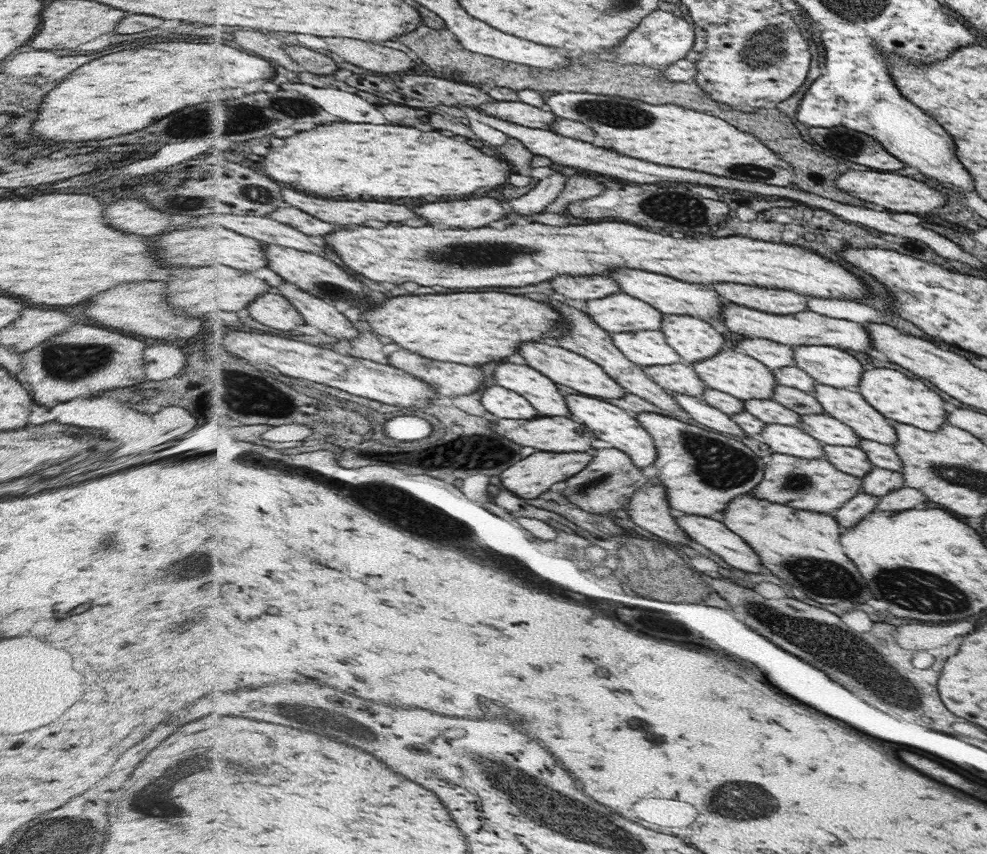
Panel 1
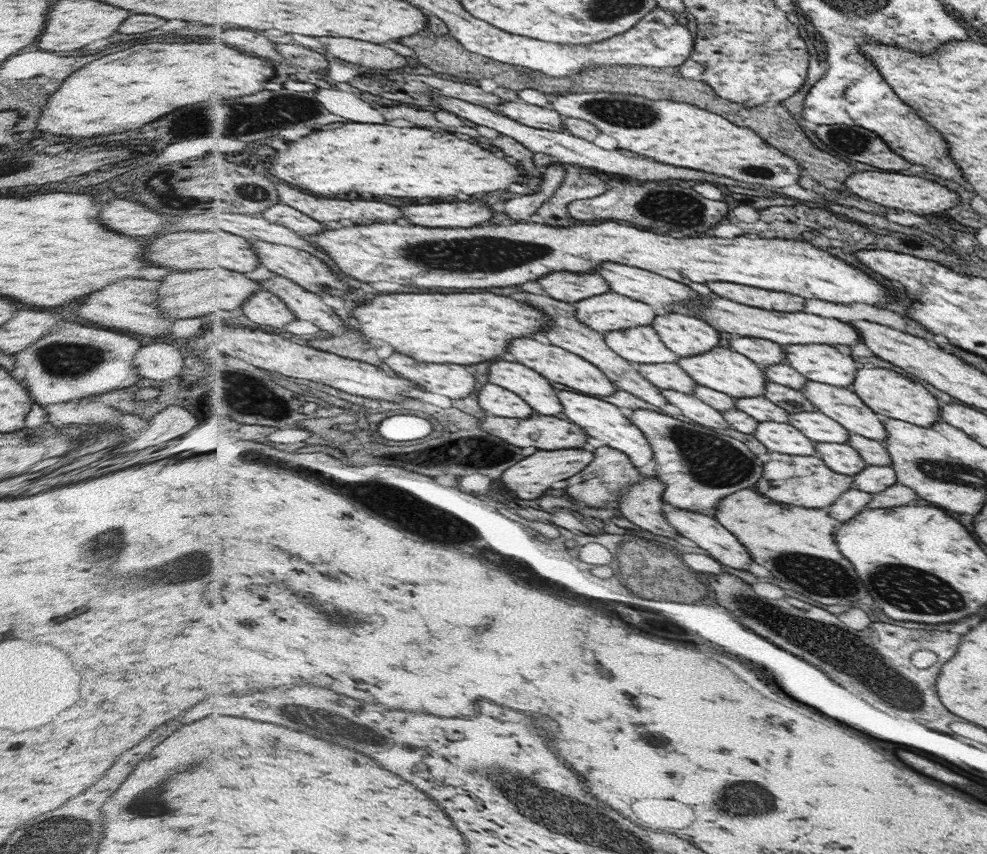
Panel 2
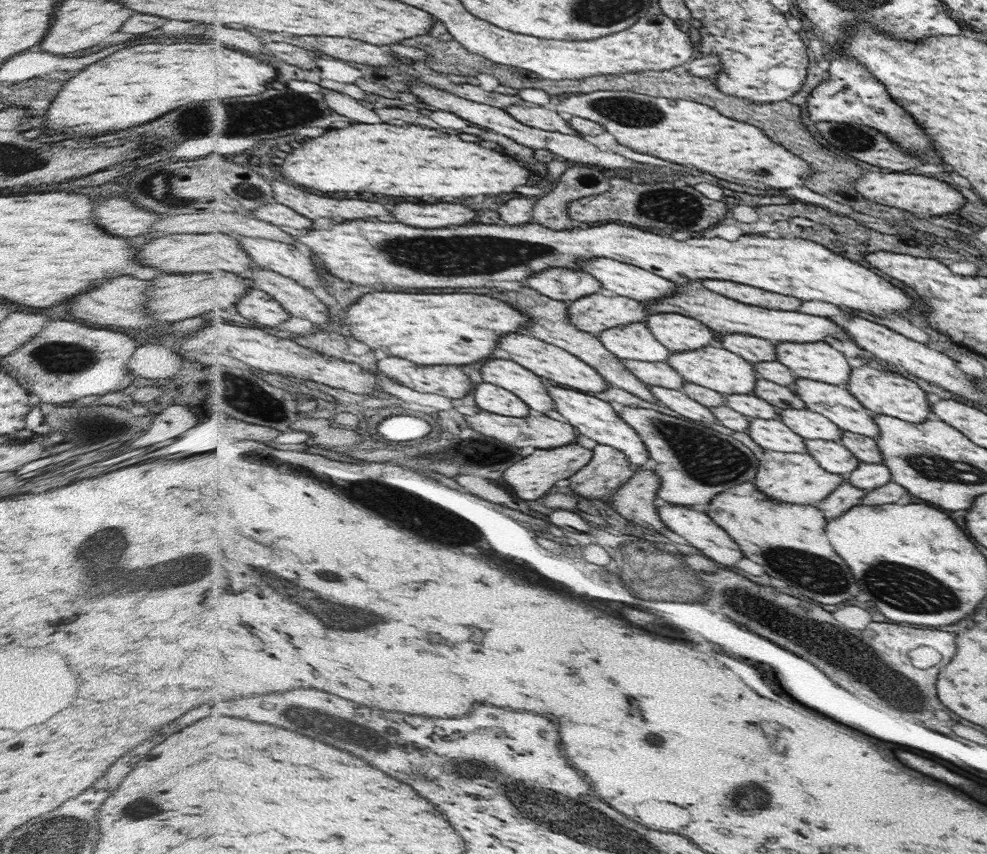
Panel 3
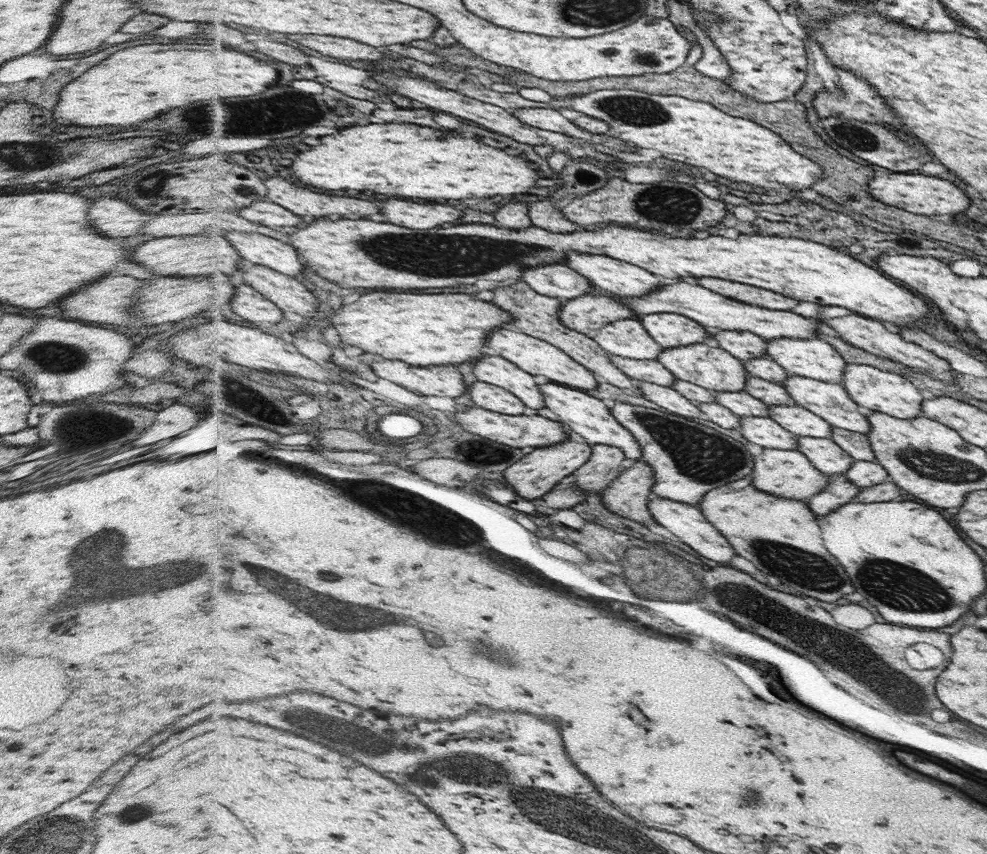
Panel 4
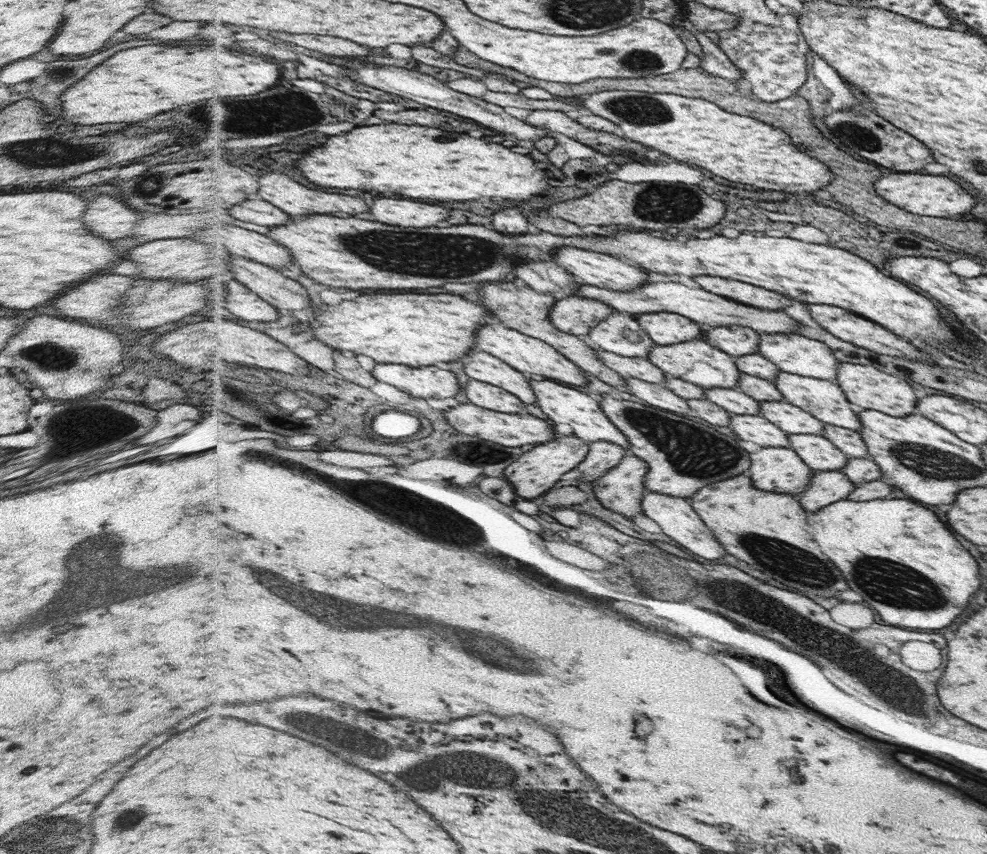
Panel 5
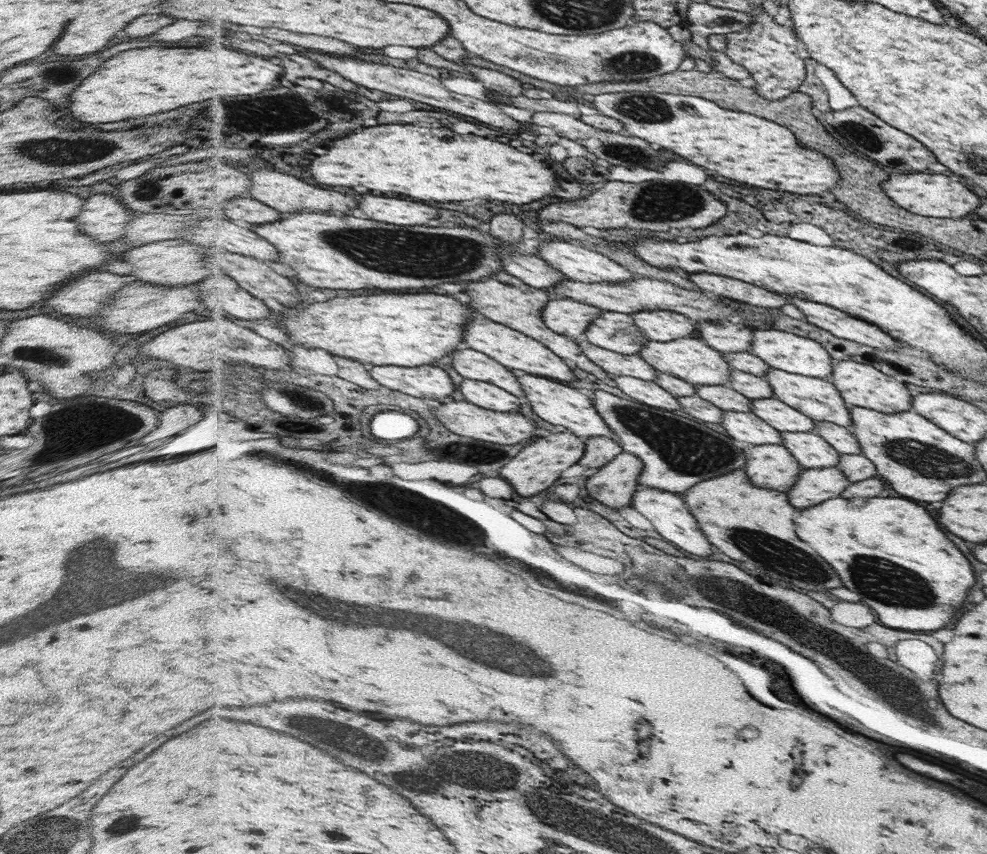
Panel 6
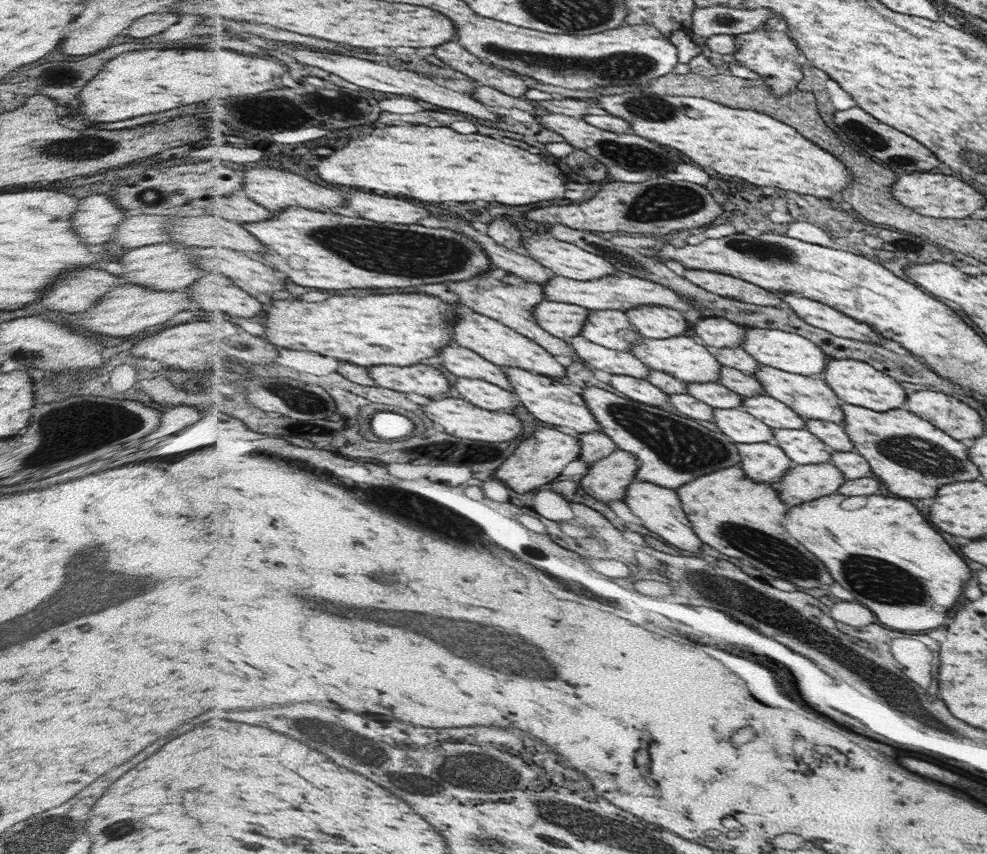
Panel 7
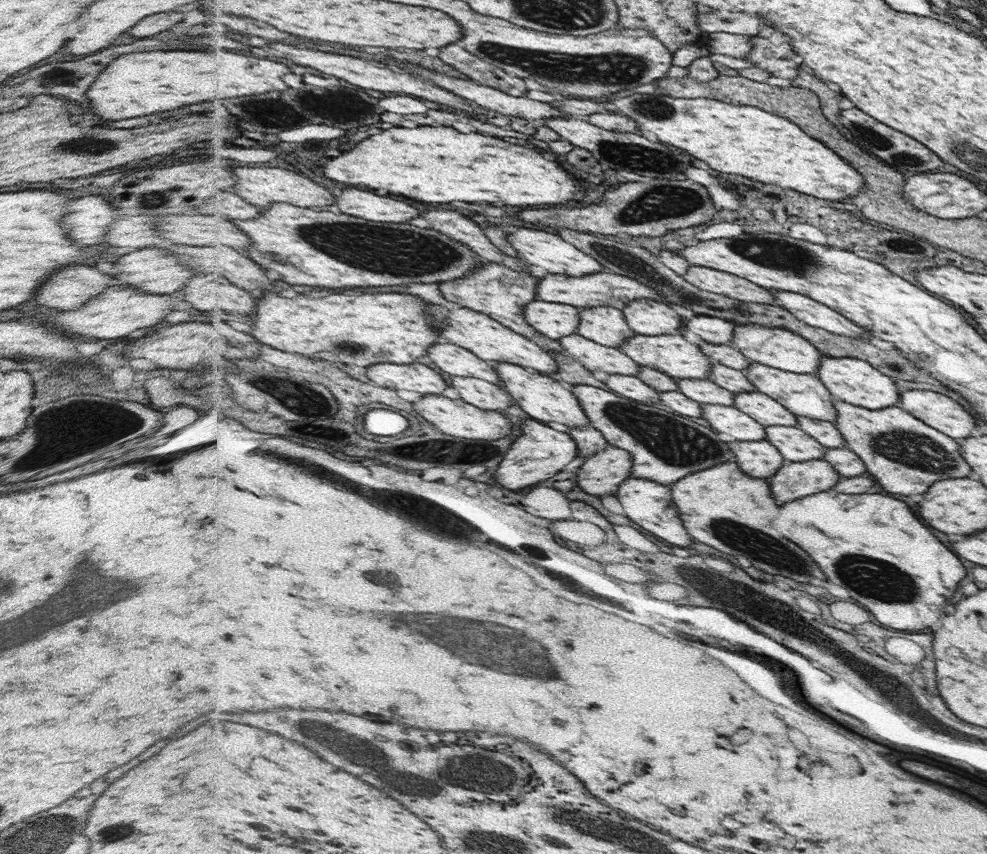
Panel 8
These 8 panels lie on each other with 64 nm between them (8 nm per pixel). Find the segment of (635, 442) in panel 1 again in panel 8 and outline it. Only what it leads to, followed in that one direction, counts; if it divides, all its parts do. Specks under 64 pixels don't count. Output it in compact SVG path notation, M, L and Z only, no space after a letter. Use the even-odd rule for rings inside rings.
M504 362L493 364L499 373L502 388L508 391L514 401L518 403L524 412L532 419L548 423L560 423L565 428L578 428L589 424L587 413L580 404L579 397L571 391L567 385L554 380L542 373L532 372L522 365L508 364Z

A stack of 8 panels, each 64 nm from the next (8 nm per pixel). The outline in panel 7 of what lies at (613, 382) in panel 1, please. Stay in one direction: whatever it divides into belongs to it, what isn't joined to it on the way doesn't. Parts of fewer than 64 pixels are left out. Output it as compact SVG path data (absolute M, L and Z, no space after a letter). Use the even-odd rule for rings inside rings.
M462 307L458 318L460 318L460 322L456 324L454 335L456 344L480 353L480 356L483 356L485 360L492 361L501 367L514 366L554 379L567 375L567 368L556 362L554 354L548 352L543 345L538 345L532 341L531 337L515 332L515 329L508 328L508 325L502 324L492 317L468 310L466 307Z

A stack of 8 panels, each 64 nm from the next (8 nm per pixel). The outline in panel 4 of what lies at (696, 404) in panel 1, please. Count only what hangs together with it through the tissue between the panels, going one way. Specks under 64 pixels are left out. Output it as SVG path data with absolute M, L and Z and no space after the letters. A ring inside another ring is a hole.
M637 381L636 385L643 392L643 397L656 403L668 412L686 416L689 419L704 419L700 407L672 387L663 387L650 382Z

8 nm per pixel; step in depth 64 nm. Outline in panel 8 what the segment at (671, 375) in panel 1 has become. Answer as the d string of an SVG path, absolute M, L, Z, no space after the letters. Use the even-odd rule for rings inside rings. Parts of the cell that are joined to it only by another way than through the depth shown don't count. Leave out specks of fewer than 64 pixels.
M578 334L564 336L558 341L563 346L561 354L580 361L592 372L602 370L626 376L636 376L640 372L640 365L620 349L602 346Z

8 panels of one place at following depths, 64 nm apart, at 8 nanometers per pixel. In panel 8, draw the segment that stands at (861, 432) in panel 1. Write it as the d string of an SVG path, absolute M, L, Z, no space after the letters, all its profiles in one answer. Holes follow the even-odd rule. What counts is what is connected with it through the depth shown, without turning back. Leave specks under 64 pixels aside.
M751 362L750 367L747 367L744 373L752 381L752 384L756 385L756 390L771 396L773 400L779 401L780 404L786 406L798 417L805 416L834 423L834 420L839 416L839 411L835 408L835 399L830 389L814 374L785 372L754 362Z

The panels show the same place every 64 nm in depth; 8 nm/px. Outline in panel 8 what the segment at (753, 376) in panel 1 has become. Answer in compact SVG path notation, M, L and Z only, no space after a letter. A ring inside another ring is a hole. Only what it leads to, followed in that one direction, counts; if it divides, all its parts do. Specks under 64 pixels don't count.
M635 334L626 343L620 345L620 350L630 356L640 366L650 367L672 378L706 378L712 372L711 358L696 344L690 344L682 335L644 336Z

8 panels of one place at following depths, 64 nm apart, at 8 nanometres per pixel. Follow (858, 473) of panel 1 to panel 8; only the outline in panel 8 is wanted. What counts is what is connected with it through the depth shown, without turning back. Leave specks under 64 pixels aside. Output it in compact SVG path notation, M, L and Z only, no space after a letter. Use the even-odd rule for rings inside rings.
M766 426L766 429L767 440L783 453L787 461L822 460L827 452L827 447L800 427Z

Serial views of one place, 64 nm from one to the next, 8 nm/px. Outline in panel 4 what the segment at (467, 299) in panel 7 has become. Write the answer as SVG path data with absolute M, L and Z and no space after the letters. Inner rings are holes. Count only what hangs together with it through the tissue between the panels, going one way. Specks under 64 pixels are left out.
M524 280L512 281L512 285L495 288L492 291L494 292L492 303L512 315L512 322L510 322L509 328L520 333L526 333L528 336L536 337L539 340L547 341L548 344L556 345L556 348L563 349L565 353L568 353L568 356L573 357L580 364L591 369L604 384L625 389L631 392L634 398L643 396L643 392L636 385L636 380L612 363L609 352L606 352L598 341L593 340L592 334L586 335L575 332L560 320L563 300L534 292L528 283L524 284Z

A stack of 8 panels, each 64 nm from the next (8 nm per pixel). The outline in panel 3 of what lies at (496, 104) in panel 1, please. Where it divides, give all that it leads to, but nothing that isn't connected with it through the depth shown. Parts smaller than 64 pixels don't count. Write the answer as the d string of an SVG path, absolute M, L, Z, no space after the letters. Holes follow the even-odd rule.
M524 104L524 105L510 105L506 107L506 112L512 116L512 118L515 118L518 120L518 122L521 122L522 124L525 124L526 126L530 126L532 128L537 128L539 130L546 130L548 132L556 132L566 135L578 135L582 138L584 138L584 135L580 135L578 132L575 132L568 124L564 118L560 116L560 113L557 112L556 108L553 106L540 106L540 105L531 105L531 104Z

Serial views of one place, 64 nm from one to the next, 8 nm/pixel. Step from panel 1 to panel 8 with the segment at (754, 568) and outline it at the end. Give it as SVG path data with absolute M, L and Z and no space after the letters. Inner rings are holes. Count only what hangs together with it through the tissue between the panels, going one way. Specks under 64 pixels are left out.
M630 475L623 484L620 484L616 497L623 505L627 517L646 529L649 534L656 535L658 539L665 540L673 546L690 548L693 538L679 515L679 509L674 503L674 494L671 492L671 488L666 488L666 486L656 484L656 481Z

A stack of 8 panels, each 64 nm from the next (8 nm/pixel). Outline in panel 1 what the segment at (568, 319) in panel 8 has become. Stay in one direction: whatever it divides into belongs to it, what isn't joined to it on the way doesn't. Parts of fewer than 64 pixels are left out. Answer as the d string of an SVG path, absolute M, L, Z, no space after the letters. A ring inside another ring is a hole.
M624 292L588 300L586 306L588 316L610 334L648 331L663 326L664 314L655 305Z

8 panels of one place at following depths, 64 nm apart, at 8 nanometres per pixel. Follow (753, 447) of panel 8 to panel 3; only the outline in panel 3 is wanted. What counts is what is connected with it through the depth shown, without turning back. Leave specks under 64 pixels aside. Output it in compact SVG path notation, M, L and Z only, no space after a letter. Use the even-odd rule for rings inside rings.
M763 450L758 457L759 473L754 480L756 488L760 492L768 492L768 496L776 500L784 500L790 504L816 505L820 500L828 498L842 482L846 476L827 472L827 470L810 453L798 452L774 452Z

